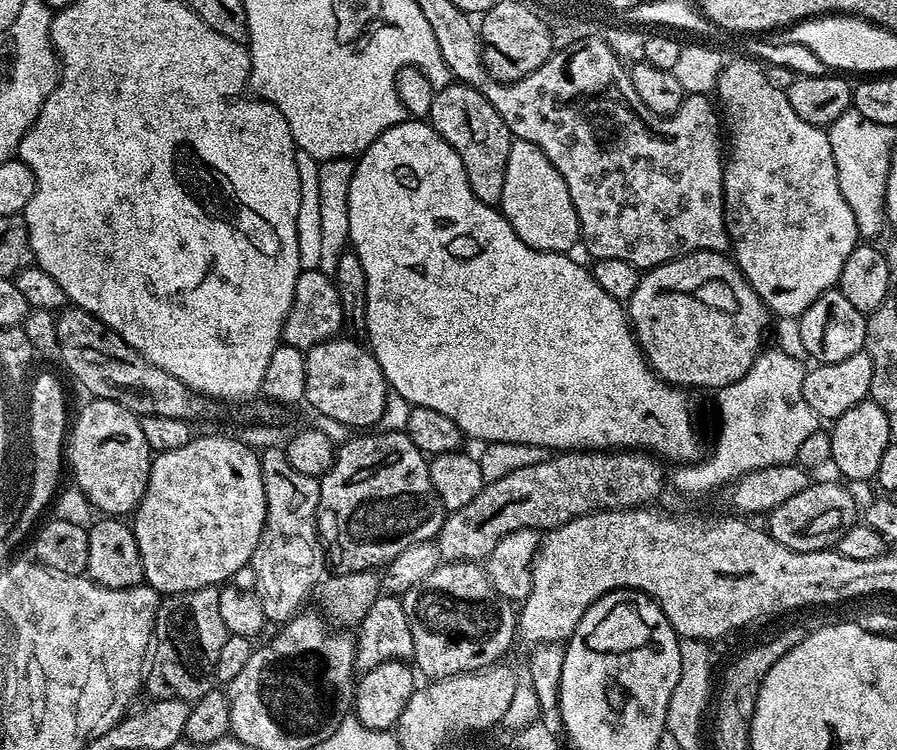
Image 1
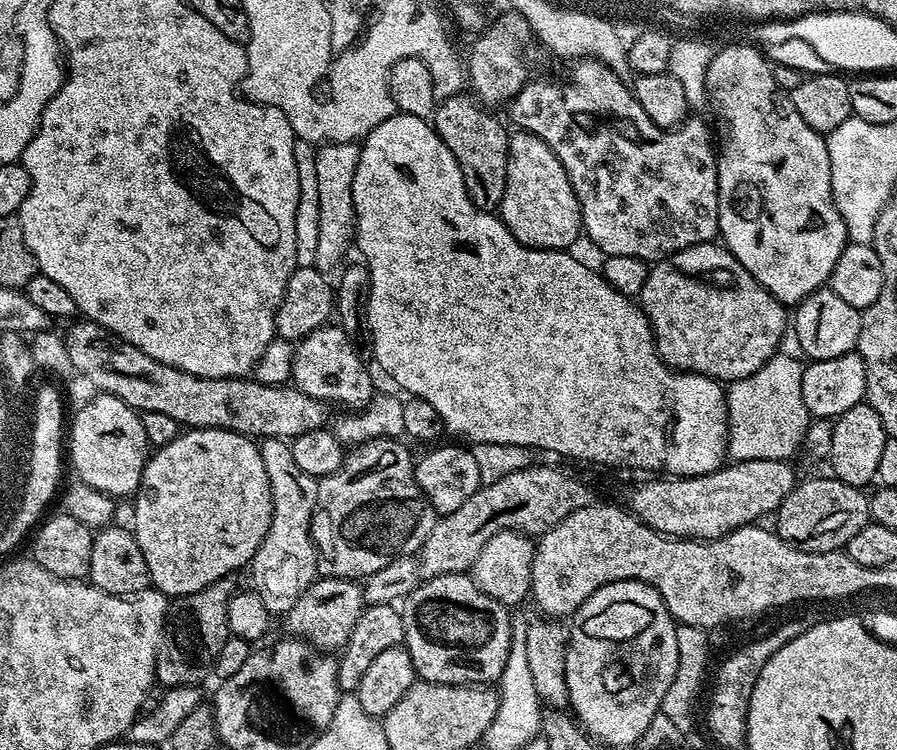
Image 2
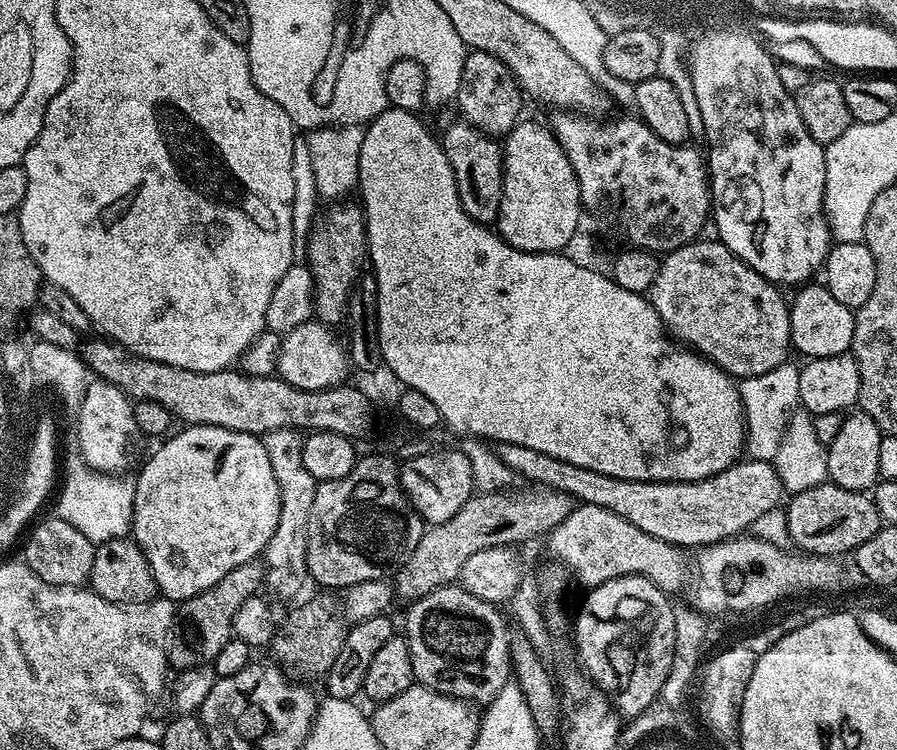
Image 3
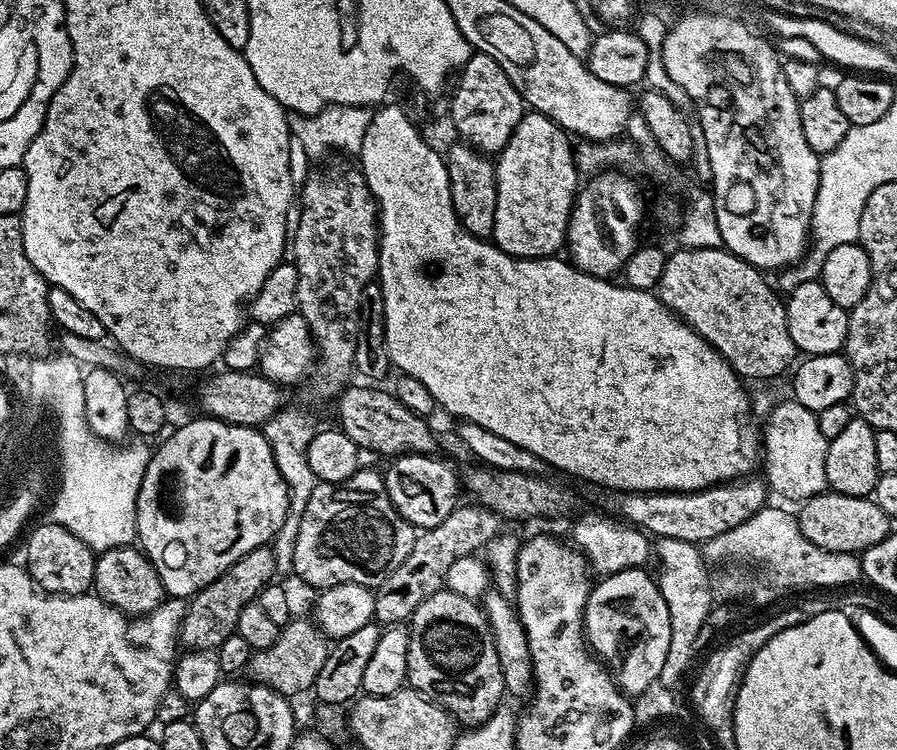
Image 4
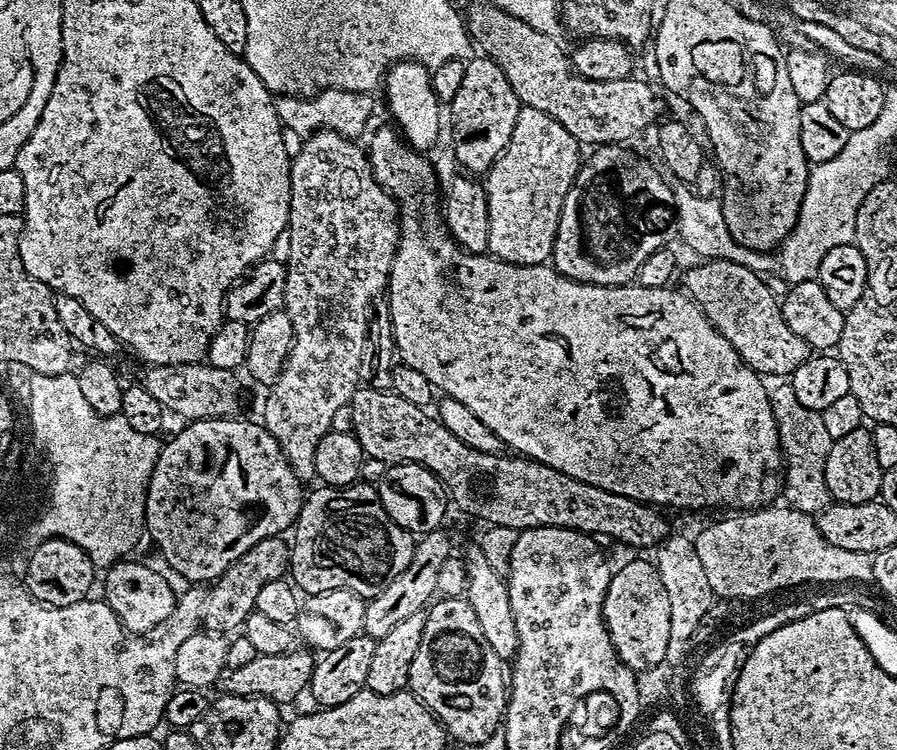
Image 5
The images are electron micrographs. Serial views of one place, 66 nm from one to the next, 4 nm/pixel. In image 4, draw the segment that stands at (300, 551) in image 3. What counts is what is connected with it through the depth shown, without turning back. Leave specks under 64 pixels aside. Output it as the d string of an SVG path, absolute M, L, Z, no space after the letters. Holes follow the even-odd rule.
M283 408L273 412L272 417L262 425L262 431L274 454L274 462L288 487L288 517L286 522L282 522L275 540L270 544L272 553L276 555L277 573L288 574L292 572L292 555L294 542L298 538L300 519L306 510L306 502L310 500L310 494L314 494L318 483L314 470L310 470L308 461L308 447L316 436L318 425L315 418L304 408Z

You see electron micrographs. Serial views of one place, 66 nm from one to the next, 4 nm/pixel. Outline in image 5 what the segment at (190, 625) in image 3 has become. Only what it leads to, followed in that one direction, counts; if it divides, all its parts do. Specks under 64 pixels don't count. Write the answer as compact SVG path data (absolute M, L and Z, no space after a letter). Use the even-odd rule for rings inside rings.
M267 536L262 542L254 542L242 558L238 558L216 580L211 581L204 597L203 627L209 632L228 634L231 628L239 629L253 612L258 590L266 582L285 579L290 568L290 544L280 536ZM212 588L212 589L211 589Z

